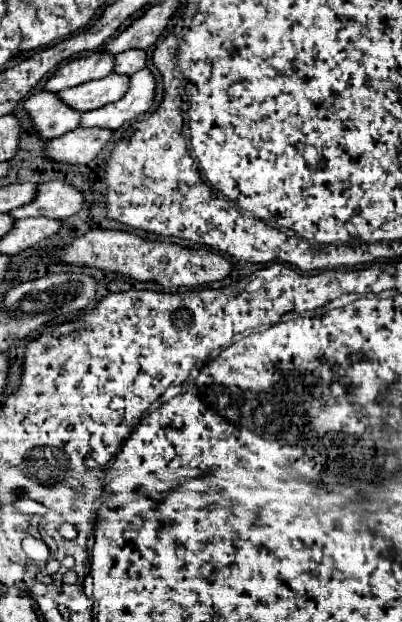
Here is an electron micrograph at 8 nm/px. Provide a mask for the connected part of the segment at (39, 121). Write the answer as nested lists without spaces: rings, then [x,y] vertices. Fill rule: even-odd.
[[[36,92],[24,102],[24,110],[28,112],[40,140],[52,140],[78,128],[82,116],[60,102],[54,92]]]

